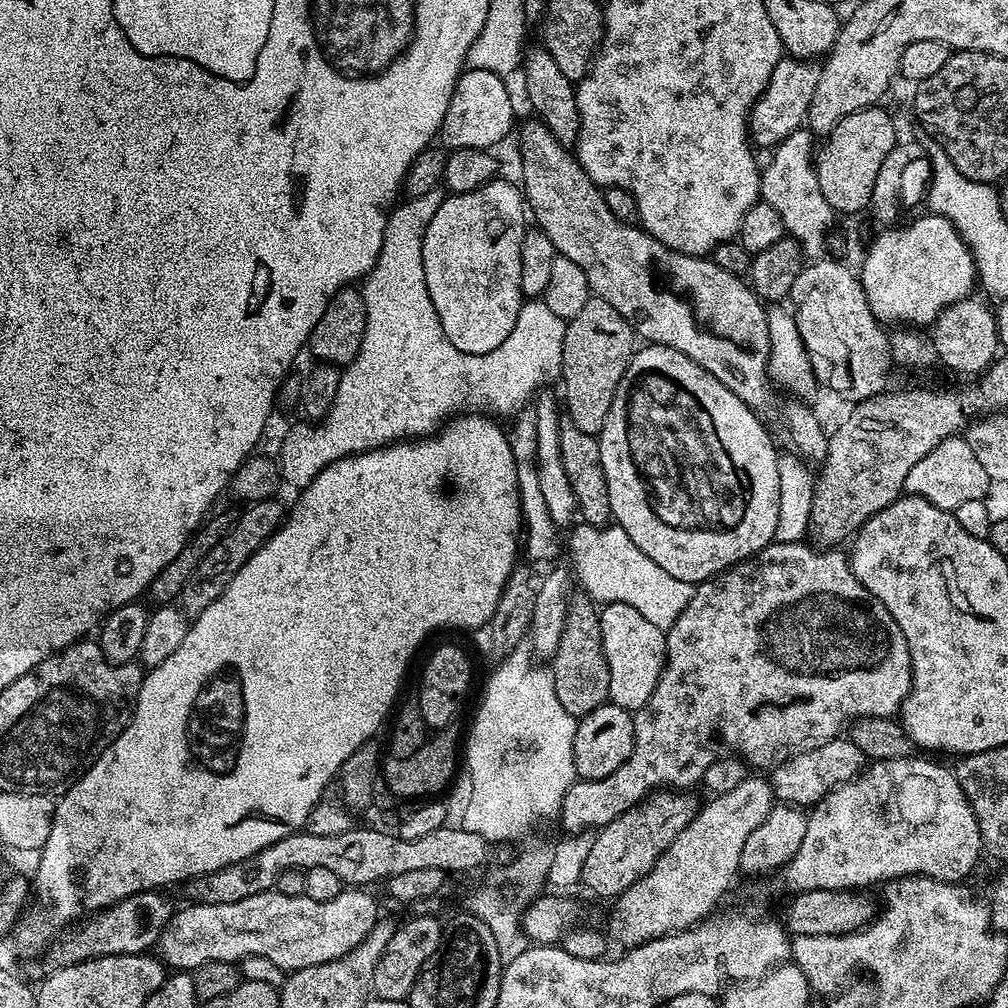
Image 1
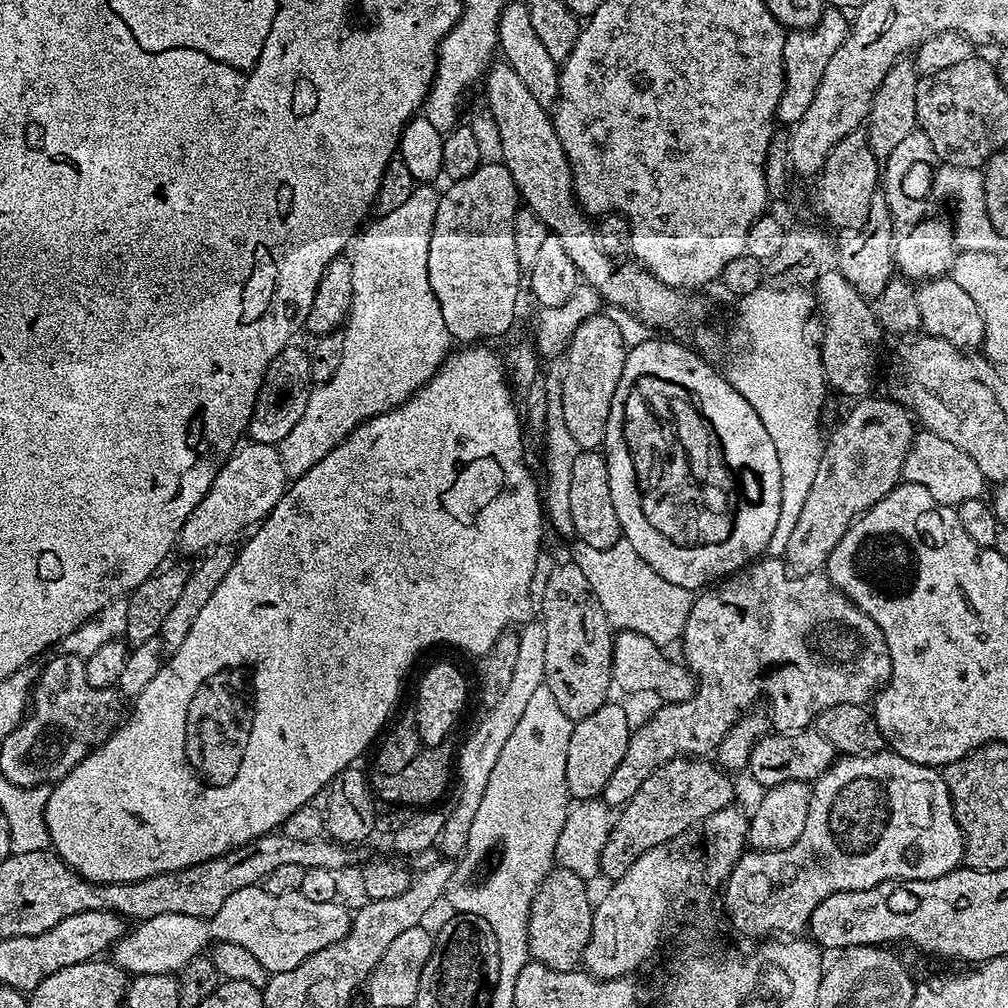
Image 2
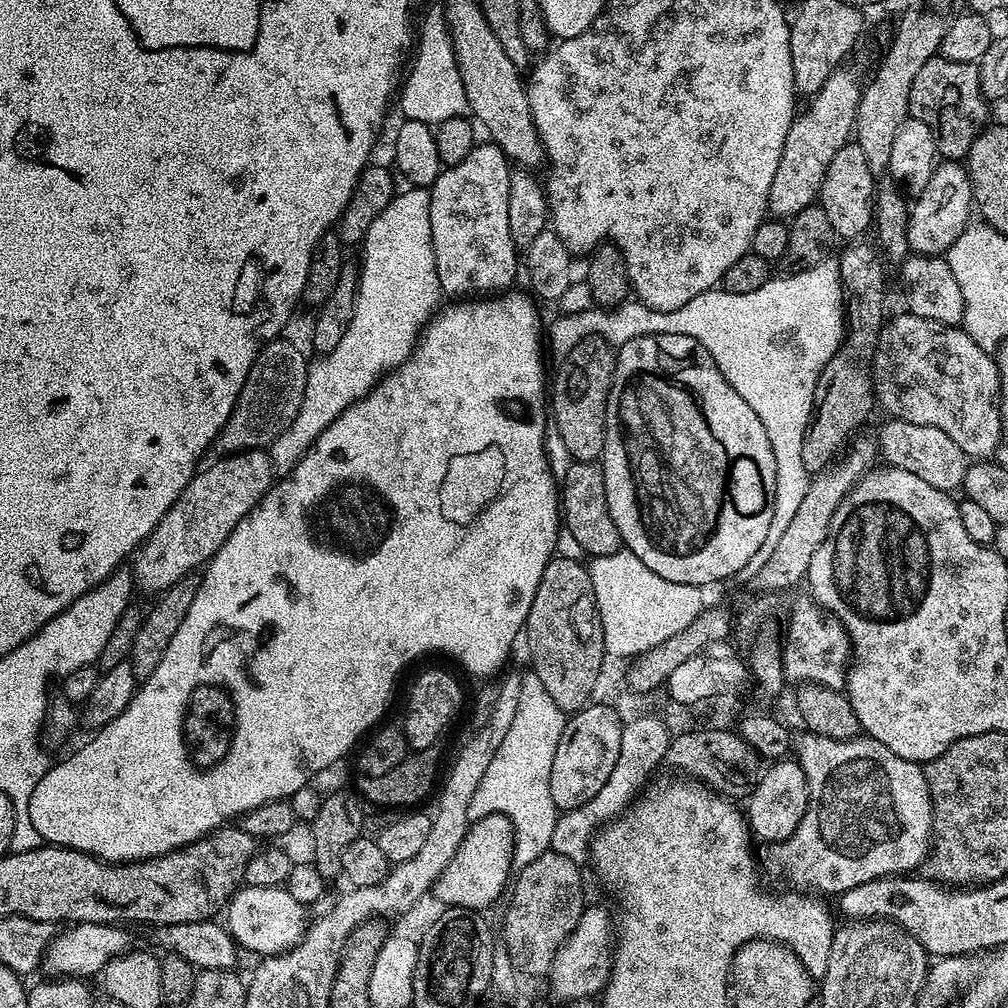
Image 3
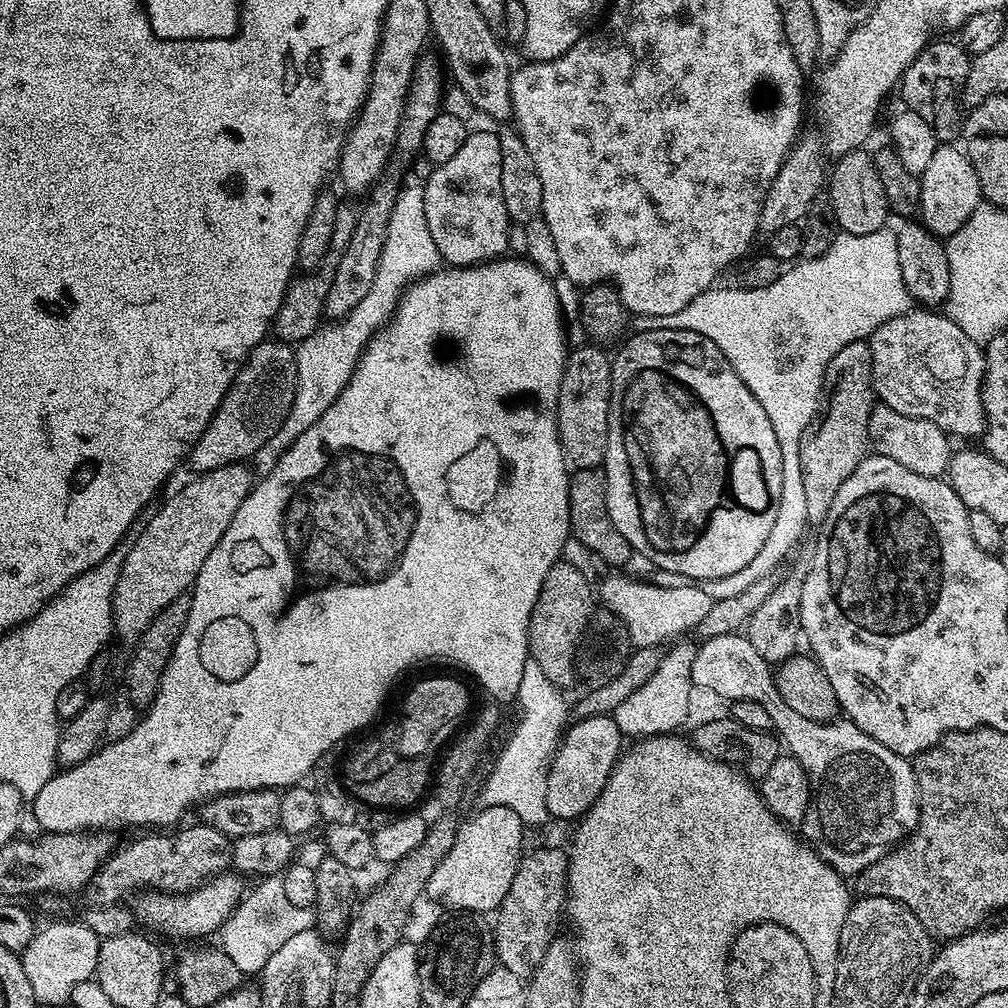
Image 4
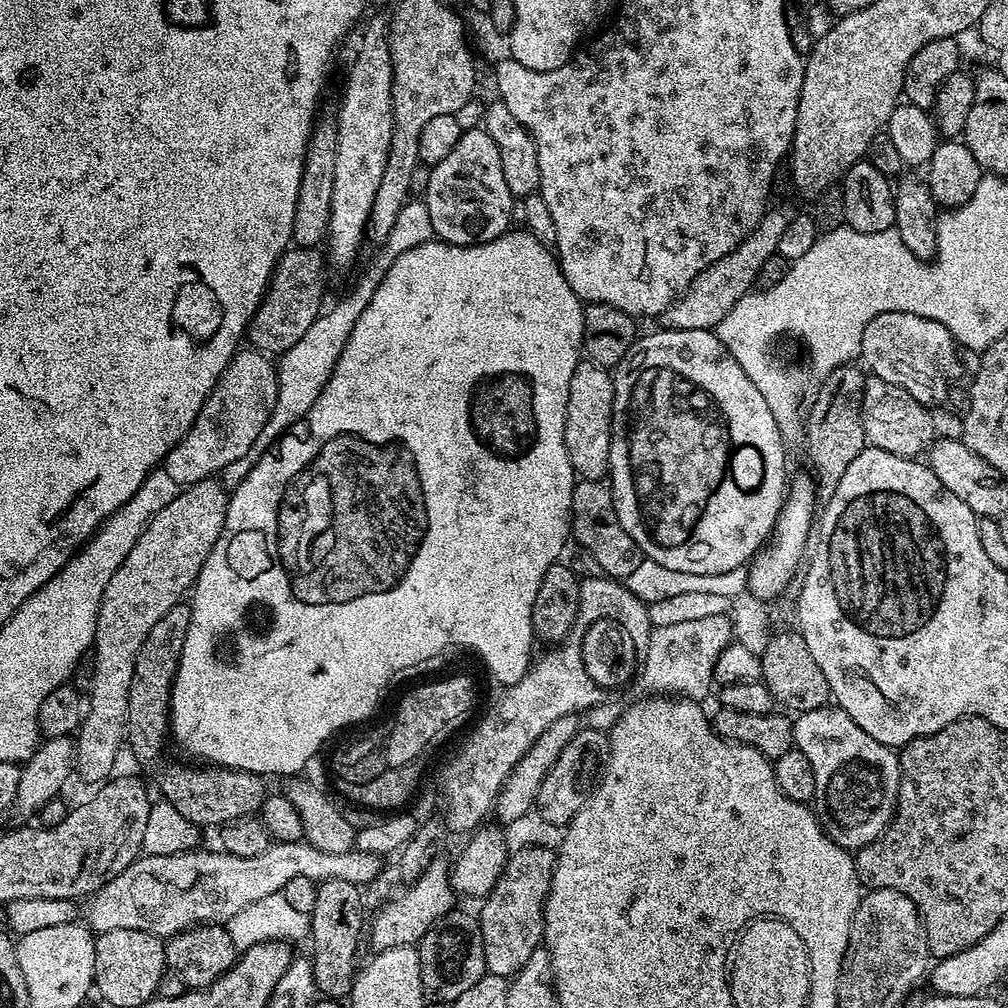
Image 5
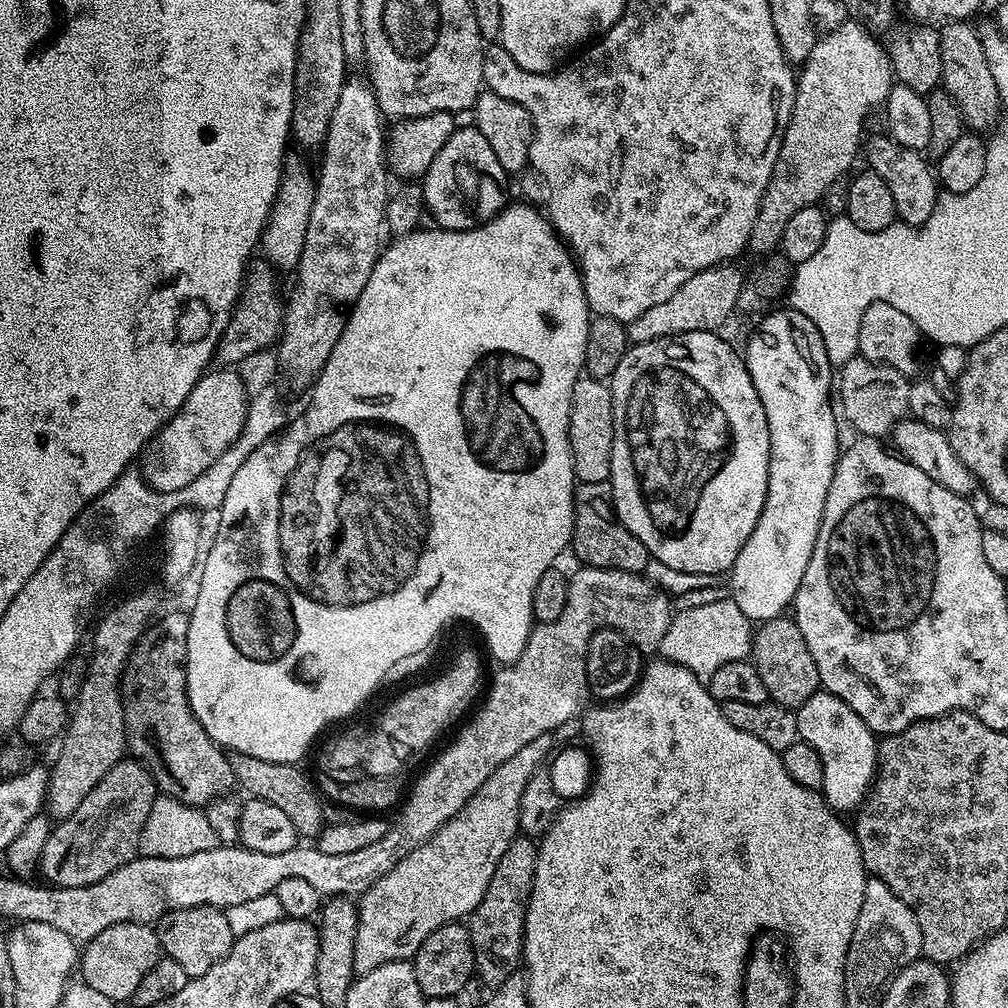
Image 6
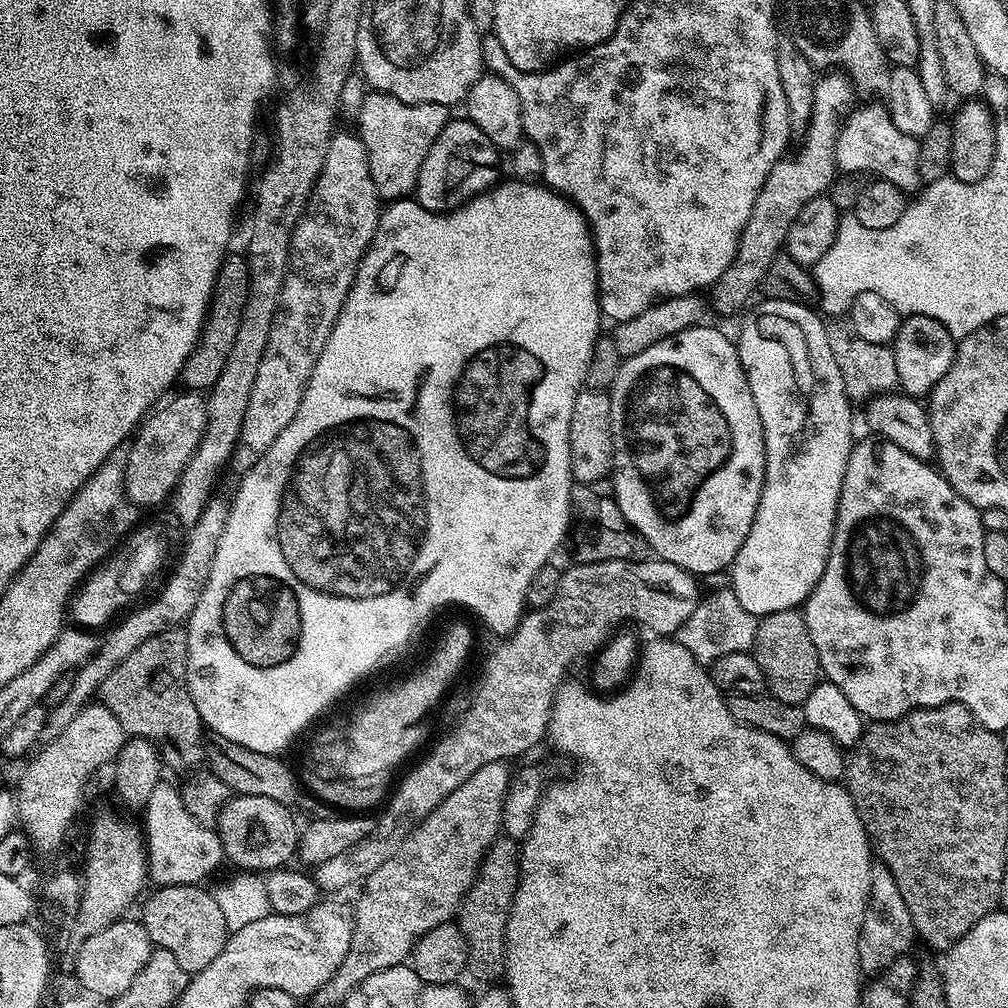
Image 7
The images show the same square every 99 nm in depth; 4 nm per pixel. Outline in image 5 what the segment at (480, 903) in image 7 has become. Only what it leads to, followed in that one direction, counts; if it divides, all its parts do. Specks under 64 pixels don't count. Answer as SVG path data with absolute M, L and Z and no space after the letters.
M532 844L529 848L520 848L508 856L504 870L492 892L483 897L484 904L478 911L480 929L482 930L482 950L486 954L488 972L494 975L511 978L530 962L530 954L541 947L544 939L544 904L552 889L552 875L556 869L556 852L543 848L540 844Z

